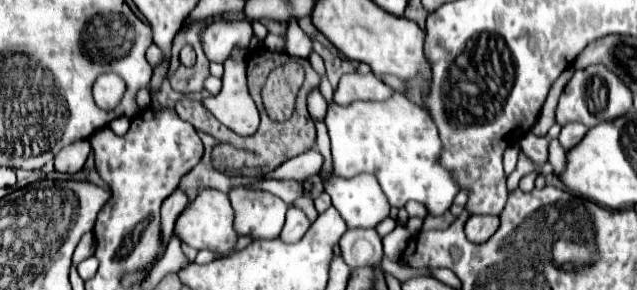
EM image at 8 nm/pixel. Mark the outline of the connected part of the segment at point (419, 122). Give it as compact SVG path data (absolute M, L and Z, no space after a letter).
M395 93L391 101L381 103L331 103L325 125L331 137L335 175L375 175L391 207L403 207L407 201L417 201L427 207L429 215L443 215L451 207L455 195L459 193L459 183L453 179L453 173L439 163L443 143L435 121L425 107L419 107L401 93Z

